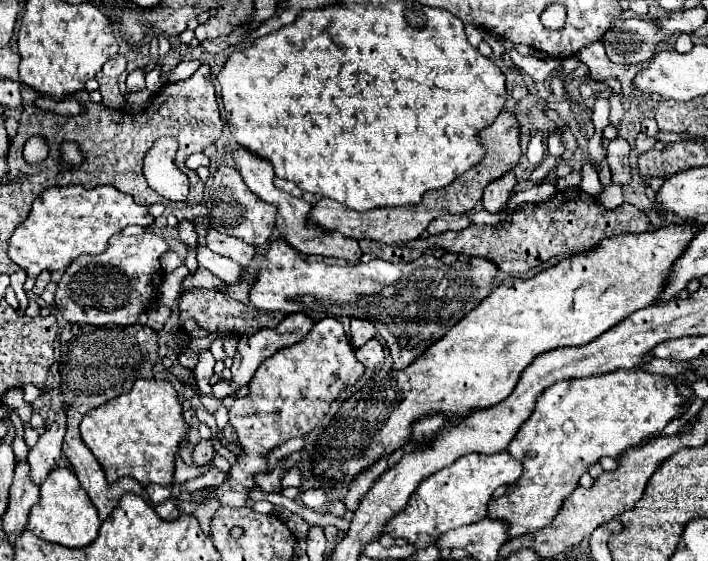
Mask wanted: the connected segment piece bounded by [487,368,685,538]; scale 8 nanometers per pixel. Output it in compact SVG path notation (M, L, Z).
M641 368L615 370L549 386L537 398L535 412L507 448L513 458L521 460L523 474L505 496L489 502L487 516L505 522L509 538L539 532L553 522L563 498L575 490L591 464L601 456L617 458L625 448L637 446L643 438L661 434L673 418L683 414L679 410L683 402L673 378L647 374Z

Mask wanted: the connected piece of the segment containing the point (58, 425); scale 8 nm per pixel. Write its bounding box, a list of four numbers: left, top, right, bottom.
[27,412,65,486]

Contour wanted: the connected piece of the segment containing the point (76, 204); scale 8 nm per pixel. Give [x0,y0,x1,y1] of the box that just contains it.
[7,186,155,278]

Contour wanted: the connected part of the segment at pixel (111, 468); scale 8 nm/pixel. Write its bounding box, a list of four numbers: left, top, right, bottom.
[81,380,187,486]

